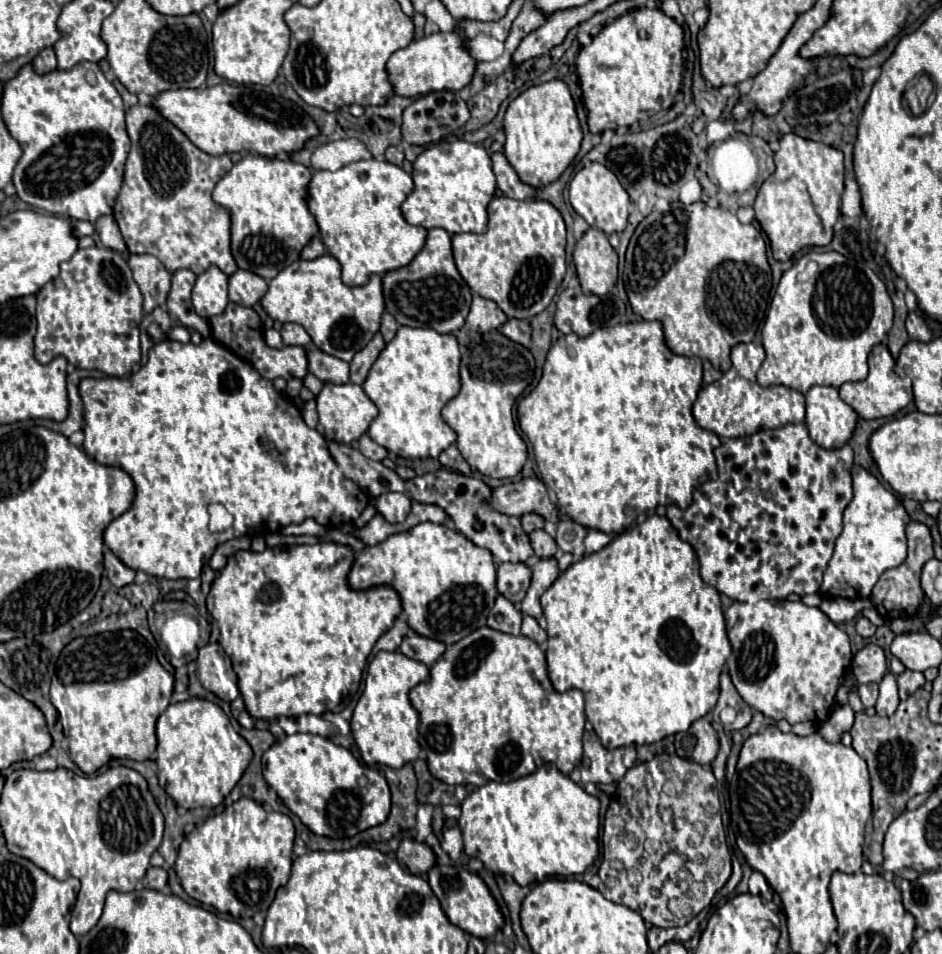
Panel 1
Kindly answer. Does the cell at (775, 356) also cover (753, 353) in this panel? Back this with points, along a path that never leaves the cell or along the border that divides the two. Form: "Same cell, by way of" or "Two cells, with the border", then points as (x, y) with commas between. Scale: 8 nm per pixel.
Two cells, with the border (760, 341), (765, 350), (765, 360), (756, 374), (758, 384), (763, 387), (773, 385), (788, 386), (788, 388), (798, 390), (798, 392), (805, 395)

